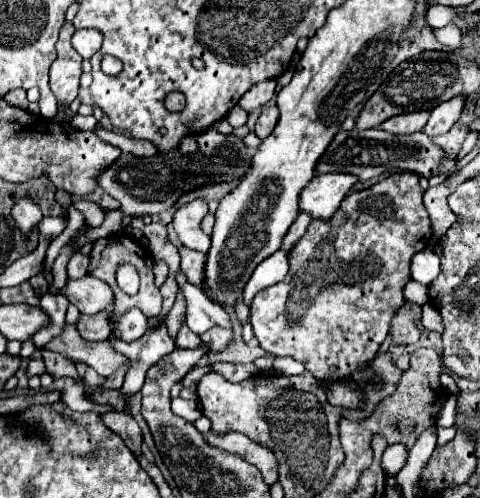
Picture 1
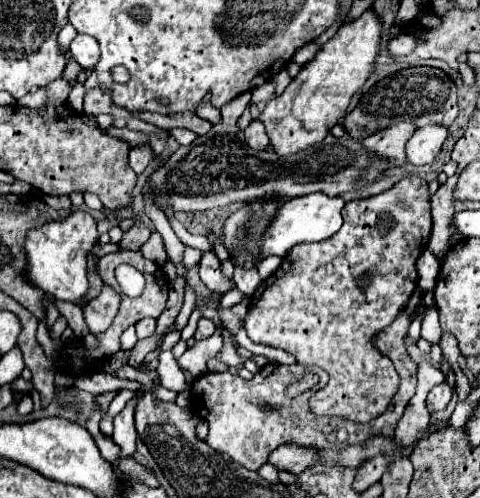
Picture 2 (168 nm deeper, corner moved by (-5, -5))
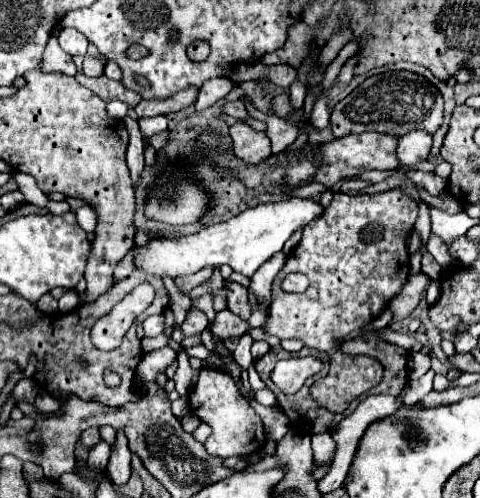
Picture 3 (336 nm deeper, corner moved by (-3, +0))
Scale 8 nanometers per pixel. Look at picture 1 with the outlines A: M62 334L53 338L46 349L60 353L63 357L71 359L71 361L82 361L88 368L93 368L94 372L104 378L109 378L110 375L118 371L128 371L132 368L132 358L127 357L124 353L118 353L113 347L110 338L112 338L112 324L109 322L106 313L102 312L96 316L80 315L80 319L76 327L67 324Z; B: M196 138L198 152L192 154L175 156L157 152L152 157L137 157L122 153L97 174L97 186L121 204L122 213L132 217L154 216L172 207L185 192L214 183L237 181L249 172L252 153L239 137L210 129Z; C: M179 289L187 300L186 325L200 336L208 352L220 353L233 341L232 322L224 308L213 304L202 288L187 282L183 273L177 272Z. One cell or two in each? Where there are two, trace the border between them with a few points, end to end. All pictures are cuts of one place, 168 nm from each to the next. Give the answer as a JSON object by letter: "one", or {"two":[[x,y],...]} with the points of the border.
{"A":{"two":[[76,327],[79,335],[84,340],[93,342],[109,340]]},"B":"one","C":{"two":[[231,329],[215,325],[199,335]]}}

